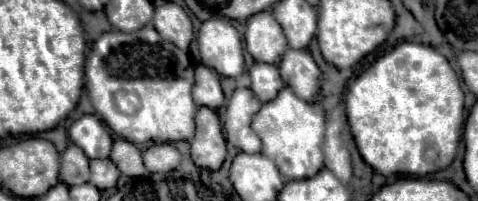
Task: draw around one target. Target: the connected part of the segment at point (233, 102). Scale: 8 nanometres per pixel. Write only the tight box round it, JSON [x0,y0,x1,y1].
[224,87,260,153]

